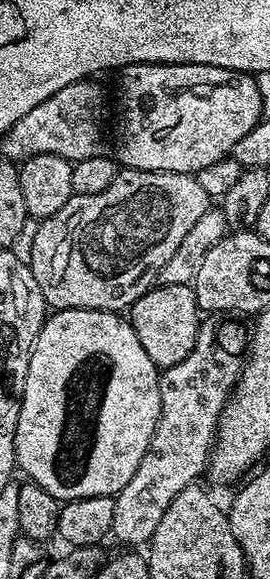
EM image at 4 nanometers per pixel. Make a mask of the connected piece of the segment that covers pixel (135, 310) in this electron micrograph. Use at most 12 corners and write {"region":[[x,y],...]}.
{"region":[[155,284],[128,321],[159,371],[198,339],[193,285]]}

